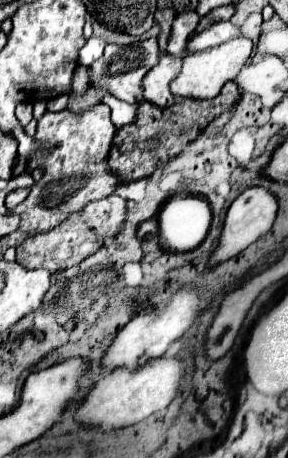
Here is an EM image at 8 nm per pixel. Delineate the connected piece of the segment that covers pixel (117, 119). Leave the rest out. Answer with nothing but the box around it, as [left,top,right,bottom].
[100,92,138,128]

